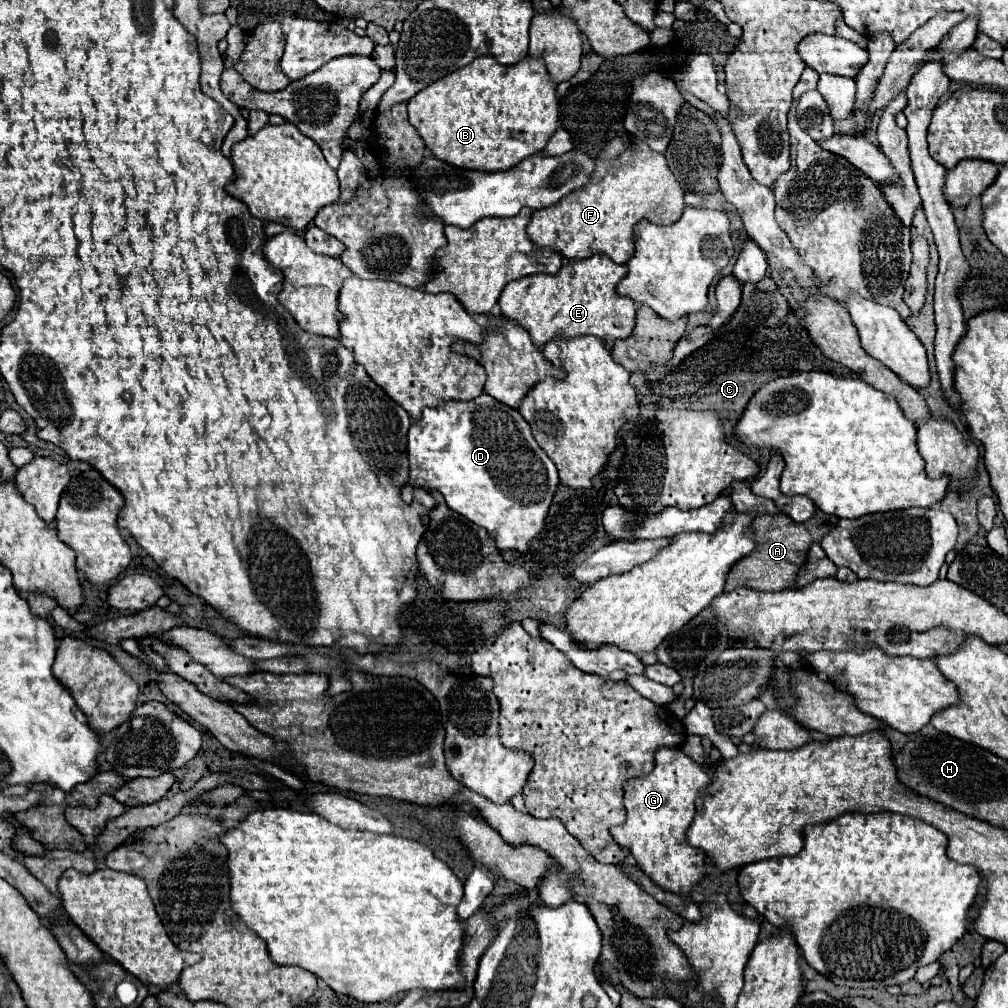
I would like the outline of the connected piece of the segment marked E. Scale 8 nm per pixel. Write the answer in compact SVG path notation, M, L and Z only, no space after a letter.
M593 256L585 260L569 260L561 266L557 274L543 276L533 274L517 282L509 282L499 296L499 316L521 324L529 334L533 344L543 350L543 346L553 340L553 336L595 336L607 350L613 348L615 340L629 338L635 326L637 306L631 300L617 296L617 284L625 276L625 266L615 264L609 256Z

